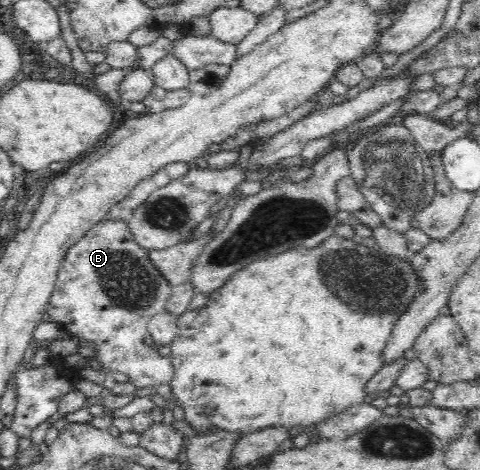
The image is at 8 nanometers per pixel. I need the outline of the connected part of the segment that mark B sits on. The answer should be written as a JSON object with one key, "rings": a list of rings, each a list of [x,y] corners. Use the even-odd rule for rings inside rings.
{"rings":[[[106,216],[101,221],[98,221],[94,226],[90,227],[84,233],[84,236],[81,236],[80,240],[70,246],[70,248],[66,251],[66,254],[64,254],[63,259],[61,260],[61,265],[58,267],[52,294],[50,295],[48,304],[46,305],[46,312],[50,314],[50,320],[52,322],[57,323],[69,333],[75,334],[78,338],[92,342],[93,346],[90,348],[89,352],[91,353],[91,350],[93,350],[94,353],[91,367],[94,366],[98,374],[106,376],[112,372],[123,372],[129,377],[129,382],[133,383],[135,387],[148,387],[165,382],[170,383],[170,379],[174,374],[170,359],[167,356],[161,356],[157,353],[157,351],[152,348],[152,345],[146,344],[144,337],[149,334],[147,324],[150,322],[150,319],[155,314],[166,311],[167,300],[170,298],[170,293],[172,292],[171,287],[172,286],[170,286],[168,279],[164,277],[164,275],[160,273],[160,270],[156,268],[156,265],[152,263],[152,259],[150,259],[150,251],[142,248],[142,246],[136,242],[136,239],[134,239],[134,235],[132,235],[132,231],[130,230],[130,225],[128,225],[128,221],[123,218],[108,219],[108,216]]]}

